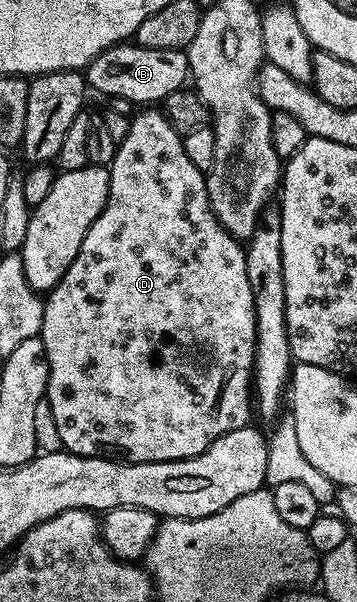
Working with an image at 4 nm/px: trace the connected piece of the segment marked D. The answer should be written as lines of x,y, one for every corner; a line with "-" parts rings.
156,108
141,110
144,111
132,118
126,140
117,145
116,155
108,171
108,199
98,220
90,224
86,240
82,240
82,248
78,256
74,256
74,264
66,268
62,280
58,280
55,288
47,291
38,341
44,346
44,355
48,361
46,401
54,416
63,449
70,454
91,458
114,458
126,462
173,462
198,456
216,438
253,421
256,313
250,280
246,280
245,247
237,238
230,236
230,232
226,232
226,228
222,228
222,224
214,216
204,183
205,171
194,168
190,156
186,156
180,131
175,130
165,113

